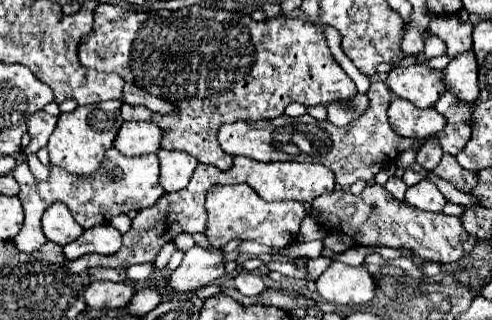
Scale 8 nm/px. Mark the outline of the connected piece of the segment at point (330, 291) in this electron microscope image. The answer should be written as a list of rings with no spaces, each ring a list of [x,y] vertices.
[[[333,262],[317,278],[317,292],[331,304],[367,304],[375,296],[375,280],[365,266]]]

